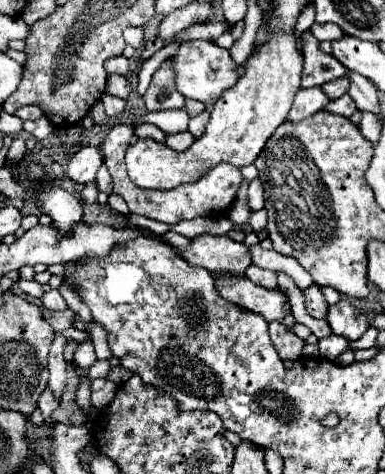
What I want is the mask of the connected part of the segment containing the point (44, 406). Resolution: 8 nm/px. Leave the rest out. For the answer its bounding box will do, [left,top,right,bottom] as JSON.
[37,387,59,421]

